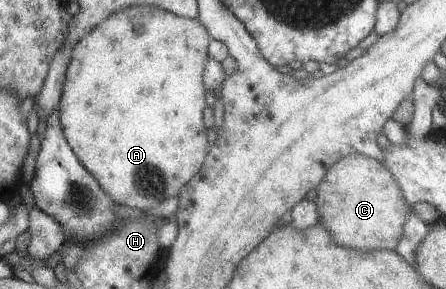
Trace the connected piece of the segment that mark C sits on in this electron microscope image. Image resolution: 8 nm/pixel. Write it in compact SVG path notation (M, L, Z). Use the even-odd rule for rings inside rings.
M351 153L331 165L312 190L311 197L317 211L317 223L331 235L337 247L367 252L377 249L393 250L401 239L401 225L409 214L389 171L375 159Z

